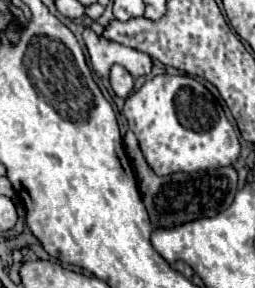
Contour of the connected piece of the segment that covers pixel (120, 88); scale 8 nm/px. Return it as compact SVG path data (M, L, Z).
M115 64L111 68L111 74L109 74L109 80L111 80L111 88L117 96L121 98L127 98L129 92L133 90L133 76L119 64Z

